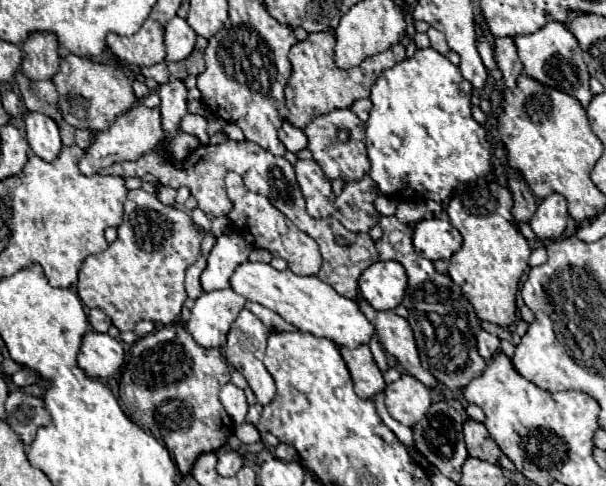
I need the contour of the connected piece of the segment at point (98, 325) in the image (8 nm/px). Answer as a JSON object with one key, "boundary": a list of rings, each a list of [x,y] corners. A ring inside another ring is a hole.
{"boundary":[[[92,309],[90,315],[88,315],[88,321],[94,327],[94,331],[98,331],[98,333],[108,333],[108,327],[112,325],[110,317],[100,309]]]}

